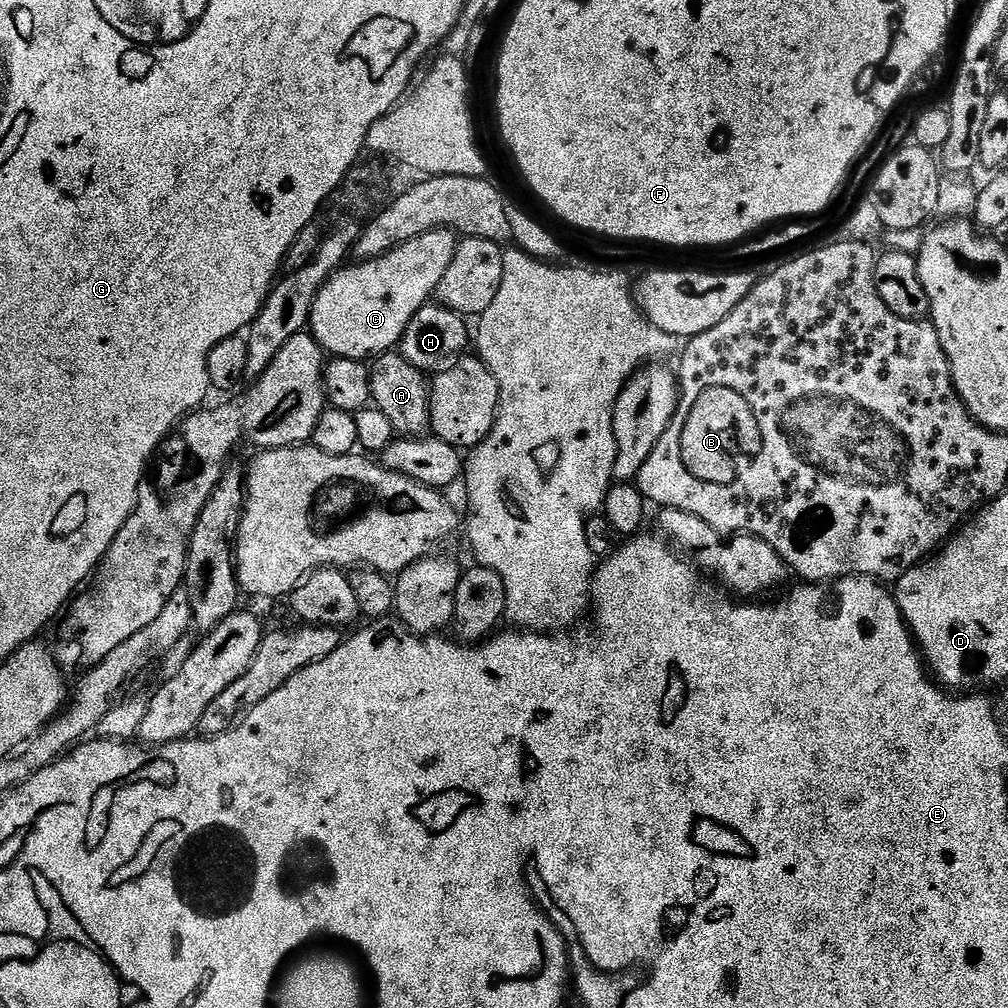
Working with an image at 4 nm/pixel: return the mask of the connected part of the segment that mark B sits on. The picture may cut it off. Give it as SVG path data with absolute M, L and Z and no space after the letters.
M712 390L704 394L688 422L684 438L678 438L678 462L681 469L693 474L700 484L714 488L731 488L740 475L740 431L746 420L740 416L724 416L724 390Z

